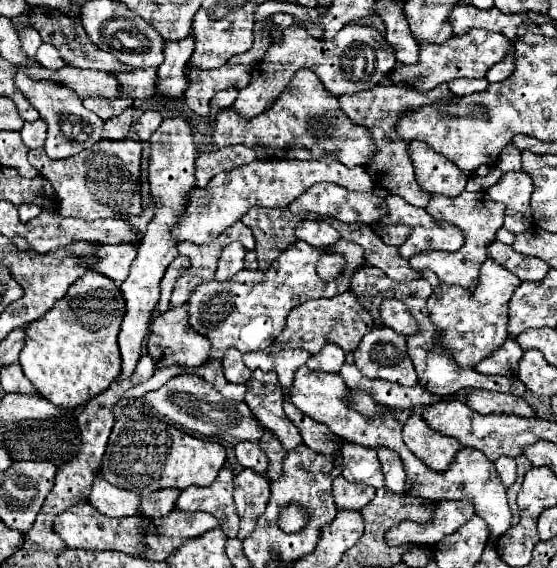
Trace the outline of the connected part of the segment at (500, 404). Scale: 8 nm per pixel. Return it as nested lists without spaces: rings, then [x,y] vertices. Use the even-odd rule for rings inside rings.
[[[473,390],[473,392],[465,392],[463,398],[469,404],[469,408],[479,414],[503,412],[503,414],[517,414],[517,416],[527,416],[527,418],[535,416],[535,410],[523,398],[517,398],[511,394]]]

